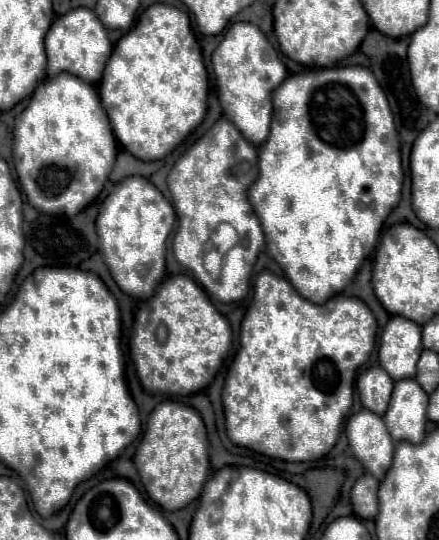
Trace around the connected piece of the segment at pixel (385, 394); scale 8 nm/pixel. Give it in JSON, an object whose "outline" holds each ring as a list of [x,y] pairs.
{"outline":[[[371,367],[363,371],[357,379],[359,397],[365,409],[383,415],[393,391],[393,379],[381,367]]]}

